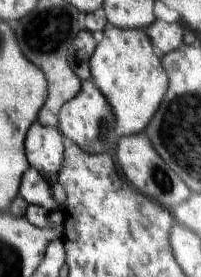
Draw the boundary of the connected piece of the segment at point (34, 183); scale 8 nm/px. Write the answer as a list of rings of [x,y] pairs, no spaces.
[[[32,167],[25,173],[24,182],[20,186],[20,196],[28,205],[42,206],[49,212],[55,211],[60,206],[52,197],[52,186],[47,183],[43,174]]]

